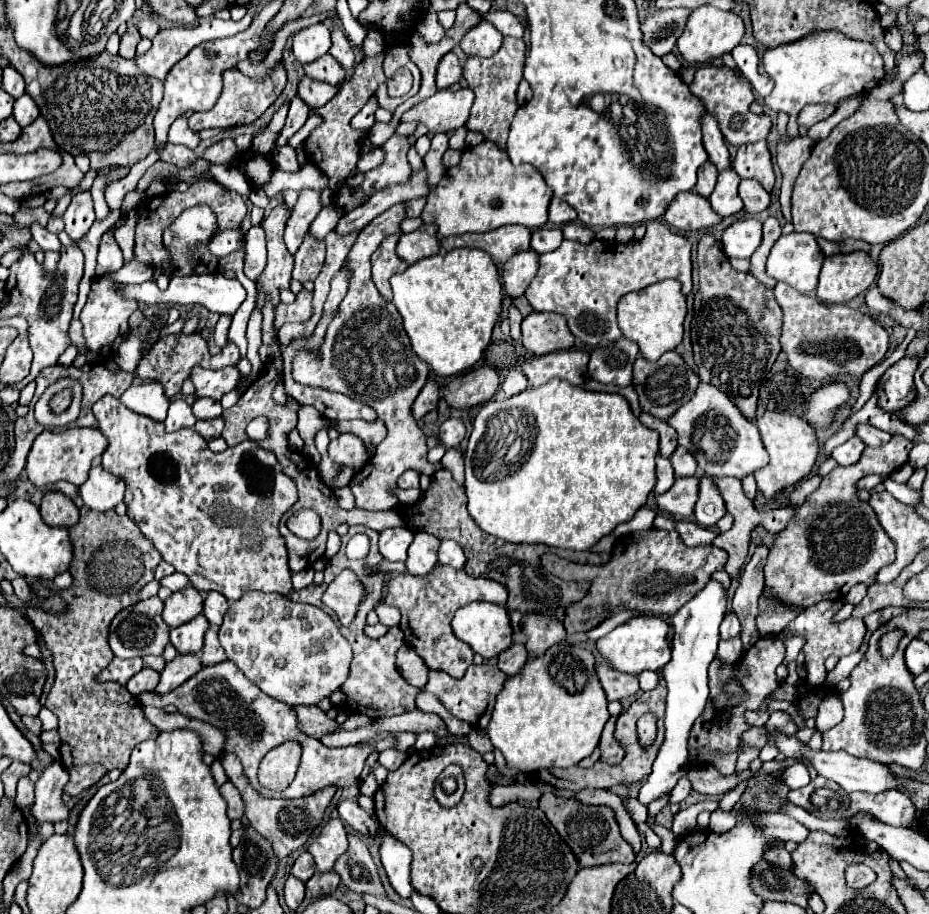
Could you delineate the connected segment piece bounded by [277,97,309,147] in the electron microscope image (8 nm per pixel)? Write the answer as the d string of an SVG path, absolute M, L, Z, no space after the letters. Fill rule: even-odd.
M295 97L295 99L291 101L291 105L289 105L287 121L285 121L285 127L281 129L281 135L279 135L279 139L277 139L277 145L279 145L279 147L287 145L287 141L305 125L307 117L309 117L309 107L307 107L299 97Z

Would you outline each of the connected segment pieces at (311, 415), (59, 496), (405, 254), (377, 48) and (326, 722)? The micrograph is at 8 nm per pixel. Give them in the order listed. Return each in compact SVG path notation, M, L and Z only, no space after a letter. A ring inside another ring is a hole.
M303 405L303 407L299 409L297 431L301 433L301 437L303 437L303 441L305 441L305 453L313 459L315 465L319 465L321 455L319 455L319 451L315 449L313 437L315 437L315 433L317 433L325 423L327 423L327 419L325 419L315 407L311 407L311 405Z
M47 491L41 499L41 517L47 525L73 527L79 521L79 509L61 491Z
M423 225L413 233L405 233L399 237L397 255L407 263L413 265L425 257L439 253L439 239L435 225Z
M369 31L367 37L365 37L365 41L363 41L363 53L365 53L367 57L371 57L371 55L379 55L383 49L385 49L383 33L379 33L379 31Z
M299 705L295 707L299 715L299 727L305 735L311 735L315 739L321 739L323 735L331 735L341 729L341 725L335 719L325 717L325 713L319 707L311 705Z

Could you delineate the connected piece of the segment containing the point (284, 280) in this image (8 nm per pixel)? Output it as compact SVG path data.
M285 205L275 207L269 217L261 223L267 233L267 267L257 277L257 309L263 309L267 303L279 305L279 291L289 289L291 283L291 259L293 255L287 251L283 243L285 221L289 219L289 211Z

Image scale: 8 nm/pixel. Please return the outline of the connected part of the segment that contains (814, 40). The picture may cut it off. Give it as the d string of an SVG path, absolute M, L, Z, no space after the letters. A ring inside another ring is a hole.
M815 31L807 37L801 37L791 43L783 43L775 49L767 49L763 53L763 67L765 73L775 81L775 89L771 91L769 97L765 97L765 105L773 109L775 113L785 111L789 113L789 122L787 124L788 137L799 136L799 126L795 123L797 113L809 105L809 103L833 103L837 105L839 101L839 111L829 117L829 123L817 123L809 129L809 137L817 143L825 139L831 129L841 123L845 117L849 117L861 104L859 95L871 87L875 87L883 77L883 59L877 53L877 49L867 43L867 41L857 41L841 31ZM847 97L852 97L848 98Z

